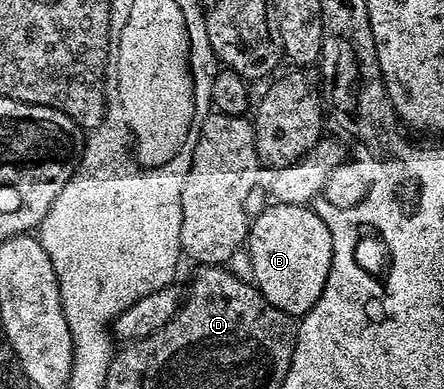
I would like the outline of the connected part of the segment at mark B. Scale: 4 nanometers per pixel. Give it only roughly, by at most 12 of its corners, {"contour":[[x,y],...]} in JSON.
{"contour":[[273,202],[251,220],[251,282],[302,317],[332,264],[323,214]]}

